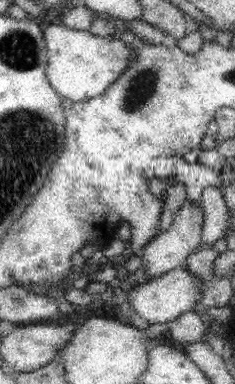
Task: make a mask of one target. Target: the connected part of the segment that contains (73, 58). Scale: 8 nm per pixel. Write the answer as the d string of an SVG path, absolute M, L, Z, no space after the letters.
M51 23L43 30L46 43L48 83L60 98L71 100L75 106L102 94L126 70L128 51L126 43L110 37L94 37L90 31L72 30L63 24Z

